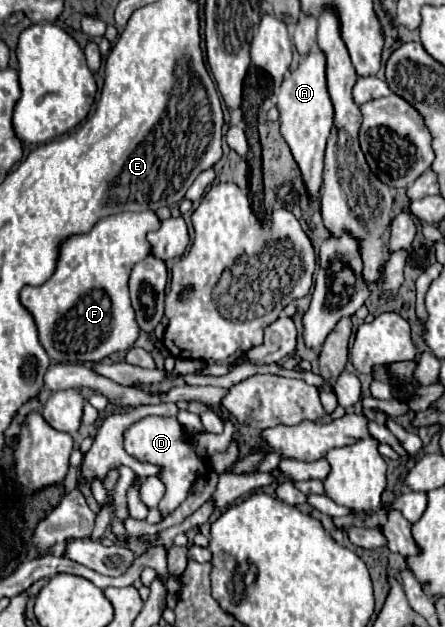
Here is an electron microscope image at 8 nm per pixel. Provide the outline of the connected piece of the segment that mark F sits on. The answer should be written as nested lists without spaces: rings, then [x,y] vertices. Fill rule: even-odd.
[[[152,210],[104,218],[88,234],[68,238],[60,246],[60,258],[48,282],[22,288],[20,302],[32,314],[50,360],[100,362],[118,350],[132,348],[140,330],[128,298],[128,276],[132,266],[150,254],[146,234],[158,226],[160,220]]]

